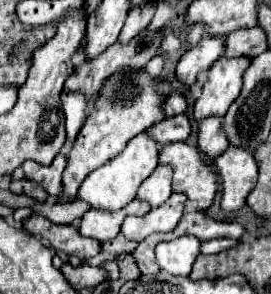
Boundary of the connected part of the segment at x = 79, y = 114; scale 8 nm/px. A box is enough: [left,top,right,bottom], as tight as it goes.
[60,91,88,147]

